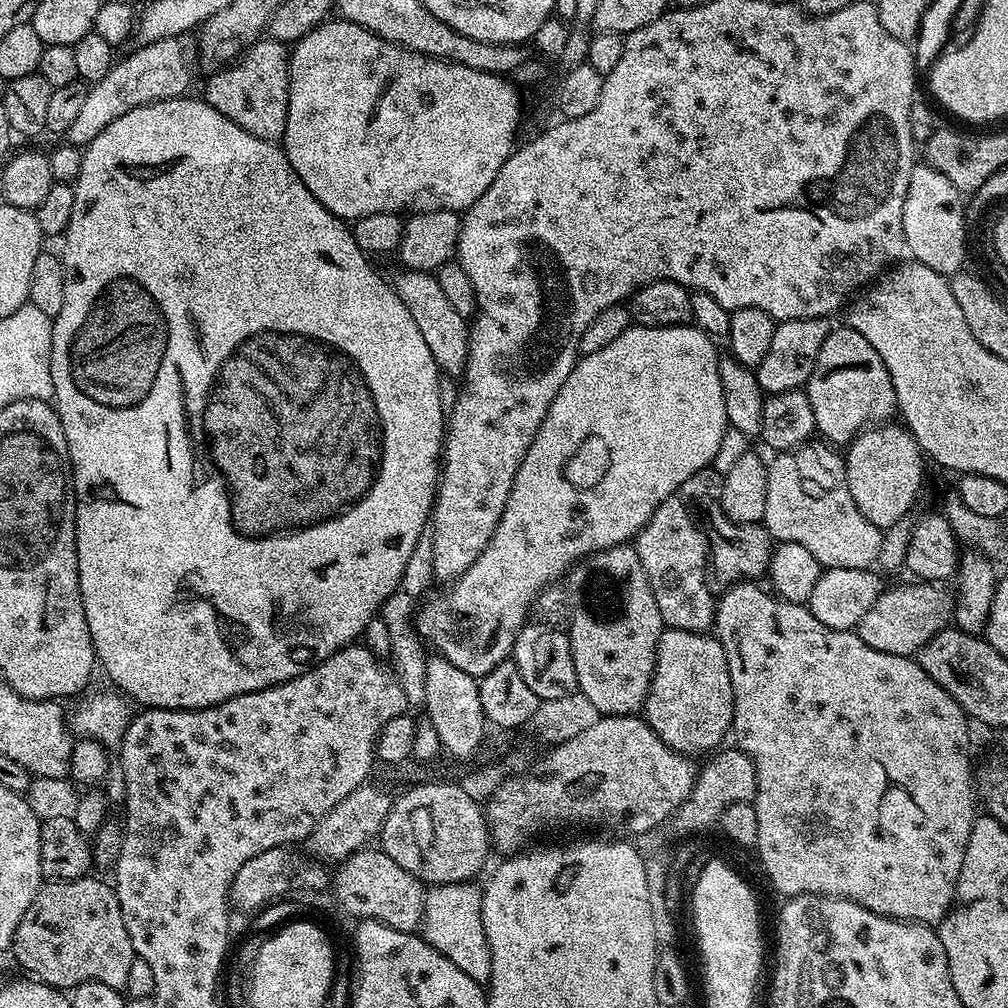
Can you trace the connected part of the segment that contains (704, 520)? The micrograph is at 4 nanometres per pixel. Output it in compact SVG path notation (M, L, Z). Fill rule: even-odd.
M709 466L698 470L698 474L690 474L690 478L686 478L686 482L682 482L678 495L708 542L710 568L715 579L717 576L724 586L759 581L767 573L774 541L768 535L768 529L764 527L763 523L739 524L726 518L720 505L723 485L723 475Z

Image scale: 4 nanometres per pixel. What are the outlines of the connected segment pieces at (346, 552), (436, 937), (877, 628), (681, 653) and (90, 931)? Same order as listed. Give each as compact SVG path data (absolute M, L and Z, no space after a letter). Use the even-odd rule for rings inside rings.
M182 95L182 96L176 96L176 97L174 97L174 99L173 99L173 100L155 100L155 102L153 102L153 103L152 103L152 104L147 104L147 105L146 105L146 106L138 106L138 107L137 107L137 108L135 108L135 109L134 109L134 110L130 110L130 111L129 111L129 112L127 112L127 113L126 113L126 114L122 114L122 115L121 115L121 116L119 116L119 117L118 117L118 118L114 118L114 122L110 122L110 126L106 126L106 130L102 130L102 134L98 134L98 138L94 138L94 139L93 139L93 140L91 140L91 142L90 142L90 143L88 143L88 144L87 144L87 146L86 146L86 147L85 147L85 148L84 148L84 149L83 149L83 154L84 154L84 157L83 157L83 158L82 158L82 170L81 170L81 171L80 171L80 173L79 173L79 174L78 174L78 178L77 178L77 179L76 179L76 180L75 180L75 181L74 181L74 187L75 187L75 189L76 189L76 193L75 193L75 194L74 194L74 214L70 214L70 226L69 226L69 227L68 227L68 228L67 228L67 230L65 230L65 231L64 231L64 234L63 234L63 237L62 237L62 240L63 240L63 243L64 243L64 242L65 242L65 244L64 244L64 252L63 252L63 251L62 251L62 259L63 259L63 261L64 261L64 277L66 277L66 279L68 279L68 281L67 281L67 282L66 282L66 298L65 298L65 300L63 300L63 301L62 301L62 310L58 310L58 314L57 314L57 315L56 315L56 317L55 317L55 318L54 318L54 319L53 319L53 321L52 321L52 349L51 349L51 350L50 350L50 378L51 378L51 379L52 379L52 381L53 381L53 382L54 382L54 390L53 390L53 391L52 391L52 395L53 395L53 397L54 397L54 407L55 407L55 410L56 410L56 413L57 413L57 414L58 414L58 418L59 418L59 419L60 419L60 421L61 421L61 422L62 422L62 430L63 430L63 431L64 431L64 437L65 437L65 438L66 438L66 442L67 442L67 443L68 443L68 460L69 460L69 461L70 461L70 463L71 463L71 464L72 464L72 488L73 488L73 490L75 490L75 491L76 491L76 553L77 553L77 554L78 554L78 578L79 578L79 579L80 579L80 593L81 593L81 594L82 594L82 606L83 606L83 607L84 607L84 609L85 609L85 610L86 610L86 626L87 626L87 627L88 627L88 629L89 629L89 630L90 630L90 638L91 638L91 639L92 639L92 645L93 645L93 646L94 646L94 650L95 650L95 651L96 651L96 658L97 658L97 661L98 661L98 664L99 664L99 667L100 667L100 668L101 668L101 669L102 669L102 672L103 672L103 668L104 668L104 672L105 672L105 674L106 674L106 675L108 675L108 676L109 676L109 678L110 678L110 679L112 679L112 680L113 680L113 682L114 682L114 683L116 683L116 684L117 684L117 685L116 685L116 684L113 684L113 685L115 685L115 687L116 687L116 688L117 688L117 689L119 689L119 691L120 691L120 692L121 692L121 693L123 693L123 695L124 695L124 696L125 696L125 697L128 697L128 698L131 698L131 699L132 699L132 700L133 700L133 701L135 701L135 700L134 700L134 699L136 699L136 700L137 700L137 702L138 702L138 703L140 703L140 706L143 706L143 707L144 707L144 708L212 708L212 707L214 707L214 706L215 706L215 704L221 704L221 703L222 703L222 702L226 702L226 701L227 701L227 700L229 700L229 699L230 699L230 698L234 698L234 697L235 697L235 696L241 696L241 694L242 694L242 693L244 693L244 692L260 692L260 691L262 691L262 690L263 690L263 689L264 689L264 688L271 688L271 687L272 687L272 685L274 685L274 684L285 684L285 682L286 682L286 681L287 681L287 680L293 680L293 679L294 679L294 677L296 677L296 676L301 676L301 675L302 675L302 674L303 674L303 672L307 672L307 671L308 671L308 669L309 669L309 668L313 668L313 666L315 666L315 664L321 664L321 663L322 663L322 662L323 662L323 660L329 660L329 659L330 659L330 657L332 657L332 656L333 656L333 655L334 655L334 653L336 653L336 651L338 651L338 650L339 650L339 649L340 649L340 648L344 648L344 647L345 647L345 646L347 646L347 644L351 644L351 643L353 643L353 642L356 642L356 641L359 641L359 640L360 640L360 639L361 639L361 637L363 637L363 634L364 634L364 631L365 631L365 630L366 630L366 626L367 626L367 625L368 625L368 624L369 624L369 623L370 623L370 622L371 622L371 621L372 621L372 620L373 620L373 618L374 618L374 617L375 617L375 616L376 616L376 615L377 615L377 613L379 613L379 612L380 612L380 611L381 611L381 609L383 609L383 606L384 606L384 603L385 603L385 602L386 602L386 598L387 598L387 597L388 597L388 596L389 596L389 594L391 594L391 592L392 592L392 591L394 591L394 589L395 589L395 588L396 588L396 587L397 587L397 586L398 586L398 582L399 582L399 581L400 581L400 579L401 579L401 578L402 578L402 574L403 574L403 573L404 573L404 571L405 571L405 570L406 570L406 562L407 562L407 561L409 561L409 559L410 559L410 554L411 554L411 552L413 552L413 551L414 551L414 546L415 546L415 545L416 545L416 543L417 543L417 542L418 542L418 538L419 538L419 537L420 537L420 536L422 536L422 535L425 535L425 532L426 532L426 529L427 529L427 528L428 528L428 527L429 527L429 524L430 524L430 517L431 517L431 514L432 514L432 510L433 510L433 507L434 507L434 505L435 505L435 503L436 503L436 498L437 498L437 495L438 495L438 479L439 479L439 478L440 478L440 477L441 477L441 474L442 474L442 445L443 445L443 443L444 443L444 438L445 438L445 435L446 435L446 409L445 409L445 408L444 408L444 407L443 407L443 406L442 406L442 398L441 398L441 397L440 397L440 382L441 382L441 379L442 379L442 373L441 373L441 371L440 371L440 369L439 369L439 368L437 368L437 367L436 367L436 363L435 363L435 362L434 362L434 354L430 354L430 346L426 346L426 342L425 342L425 341L424 341L424 339L422 339L422 330L418 330L418 325L416 325L416 324L415 324L415 323L414 323L414 318L413 318L413 317L412 317L412 315L411 315L411 314L410 314L410 310L409 310L409 309L408 309L408 308L407 308L407 307L406 307L406 306L405 306L405 305L404 305L404 303L403 303L403 302L402 302L402 298L401 298L401 297L400 297L400 296L399 296L399 295L398 295L398 293L396 293L396 290L395 290L395 287L393 287L393 285L392 285L392 284L391 284L391 283L389 283L389 281L388 281L388 284L387 284L387 282L386 282L386 281L384 281L384 280L383 280L383 278L382 278L382 277L380 277L380 276L379 276L379 274L378 274L378 273L376 273L376 268L375 268L375 266L374 266L374 265L372 265L372 264L375 264L375 263L373 263L373 261L372 261L372 260L371 260L371 259L369 259L369 257L368 257L368 256L367 256L367 255L366 255L366 254L365 254L365 252L364 252L364 251L363 251L363 250L361 250L361 249L360 249L360 247L359 247L359 246L358 246L358 242L354 242L354 234L353 234L353 233L352 233L352 230L351 230L351 227L349 227L349 225L348 225L348 224L347 224L347 223L345 223L345 221L343 221L343 220L341 220L341 219L340 219L340 217L338 217L338 216L336 216L336 215L334 215L334 214L333 214L333 212L331 212L331 211L330 211L330 210L326 210L326 206L322 206L322 202L318 202L318 198L314 198L314 194L310 194L310 190L306 190L306 182L302 182L302 178L298 178L298 174L297 174L297 173L296 173L296 171L295 171L295 170L294 170L294 166L290 166L290 162L289 162L289 161L288 161L288 159L287 159L287 158L286 158L286 154L285 154L285 153L284 153L284 150L283 150L283 147L281 147L281 145L280 145L280 144L279 144L279 143L276 143L276 142L273 142L273 141L270 141L270 140L263 140L263 139L262 139L262 138L258 138L258 137L257 137L257 136L255 136L255 135L254 135L254 134L250 134L250 133L249 133L249 132L247 132L247 131L246 131L246 130L242 130L242 126L238 126L238 125L237 125L237 124L235 124L235 123L234 123L234 122L230 122L230 121L229 121L229 120L228 120L228 119L227 119L227 118L226 118L226 117L225 117L225 116L223 116L223 115L222 115L222 114L218 114L218 110L214 110L214 109L213 109L213 108L212 108L212 107L211 107L211 106L210 106L210 105L208 105L208 102L207 102L207 100L205 100L205 99L203 99L203 98L197 98L197 100L188 100L188 99L189 99L189 97L188 97L188 96L187 96L187 95Z
M472 882L429 887L424 898L422 935L430 946L434 946L434 950L450 958L458 970L470 974L474 982L484 986L492 976L492 951L482 926L480 893L481 889Z
M911 582L901 588L881 591L880 597L862 614L854 629L857 636L866 642L866 646L874 646L874 650L882 650L886 654L915 657L934 634L953 623L952 609L954 596L950 591L943 592L943 587L932 582Z
M665 627L656 647L656 665L652 671L648 697L642 709L643 719L647 720L654 734L658 734L658 738L662 738L662 742L666 742L666 746L676 752L696 758L699 752L711 753L725 743L724 735L727 737L732 727L733 710L734 694L730 686L730 670L724 647L715 635Z
M89 874L81 880L41 883L34 902L30 902L30 910L26 910L26 914L22 914L22 922L18 922L18 930L12 939L11 955L16 955L17 962L28 971L25 973L52 988L71 990L93 980L123 990L126 977L130 975L130 962L137 959L130 934L126 934L126 922L122 922L122 906L118 906L115 887L111 883L103 884L94 877Z

